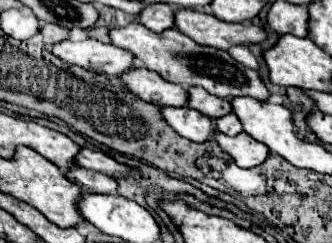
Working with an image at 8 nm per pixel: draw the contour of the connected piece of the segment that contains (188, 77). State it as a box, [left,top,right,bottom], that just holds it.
[110,22,270,102]

